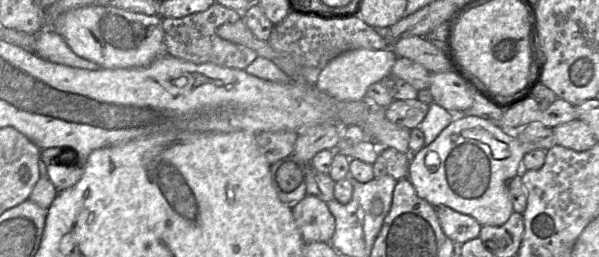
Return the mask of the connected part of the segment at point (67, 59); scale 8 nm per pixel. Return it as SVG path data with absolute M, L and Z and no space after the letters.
M43 28L35 36L35 53L39 57L53 63L73 68L99 70L101 67L90 60L76 55L66 44L65 40L53 29Z

